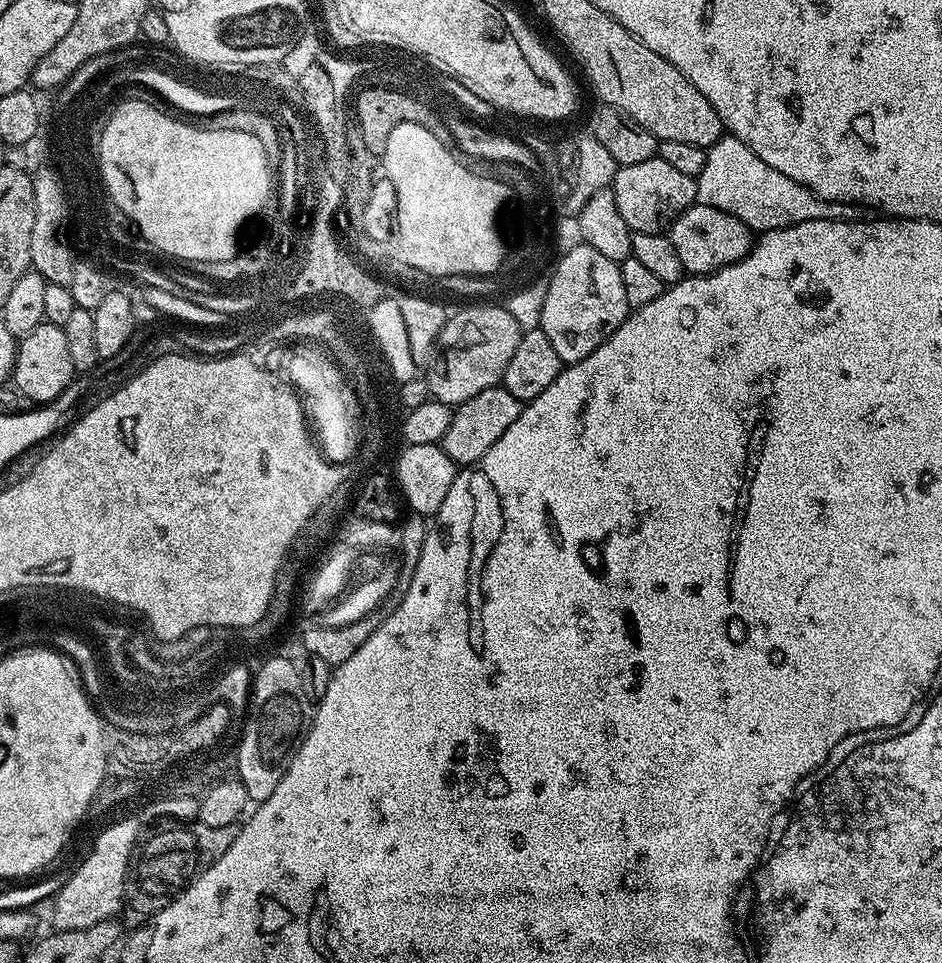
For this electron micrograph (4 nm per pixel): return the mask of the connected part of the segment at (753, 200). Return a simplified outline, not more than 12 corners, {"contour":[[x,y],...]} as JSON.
{"contour":[[737,136],[707,149],[696,199],[753,233],[858,220]]}

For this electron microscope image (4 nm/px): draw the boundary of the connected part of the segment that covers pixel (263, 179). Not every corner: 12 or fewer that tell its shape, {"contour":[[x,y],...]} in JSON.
{"contour":[[124,100],[104,188],[167,252],[220,266],[271,192],[262,139]]}

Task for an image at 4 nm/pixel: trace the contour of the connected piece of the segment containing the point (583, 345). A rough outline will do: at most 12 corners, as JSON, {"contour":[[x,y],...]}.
{"contour":[[583,242],[548,280],[539,328],[569,365],[630,309],[617,261]]}

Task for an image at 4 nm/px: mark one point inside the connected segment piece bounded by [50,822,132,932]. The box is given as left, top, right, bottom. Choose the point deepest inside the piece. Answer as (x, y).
(92, 896)

